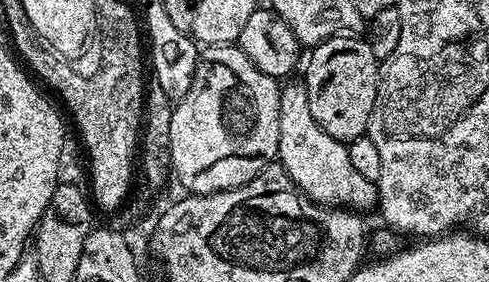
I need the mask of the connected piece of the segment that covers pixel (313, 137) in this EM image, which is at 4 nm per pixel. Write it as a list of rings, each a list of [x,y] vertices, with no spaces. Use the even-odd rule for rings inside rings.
[[[290,80],[281,87],[280,140],[277,161],[294,185],[320,206],[345,208],[355,212],[374,210],[378,204],[378,188],[372,180],[364,180],[352,165],[347,143],[336,140],[312,120],[312,108],[308,108],[308,92],[305,81]]]

